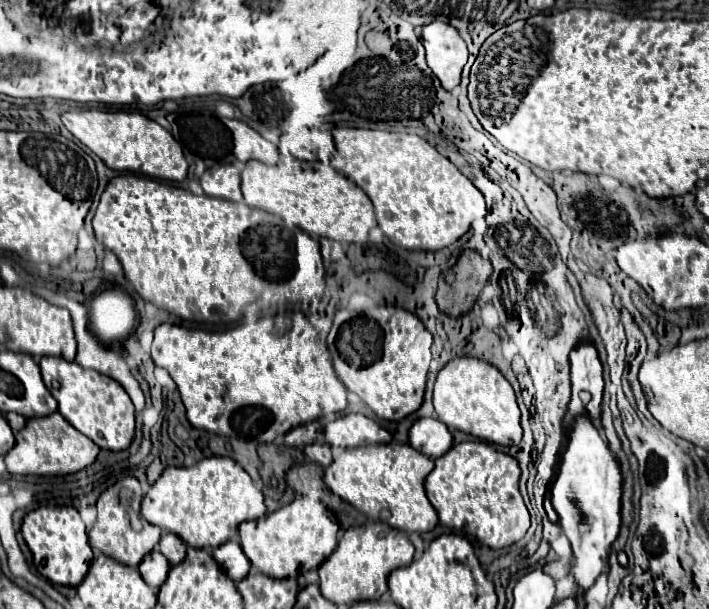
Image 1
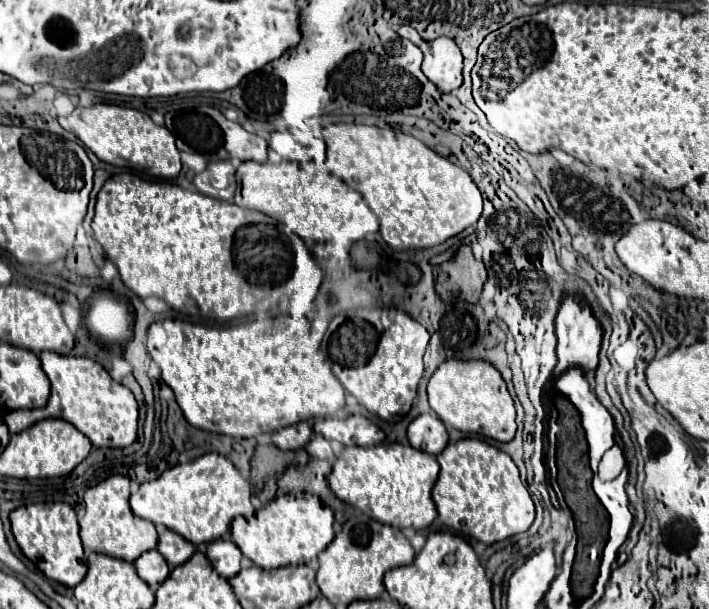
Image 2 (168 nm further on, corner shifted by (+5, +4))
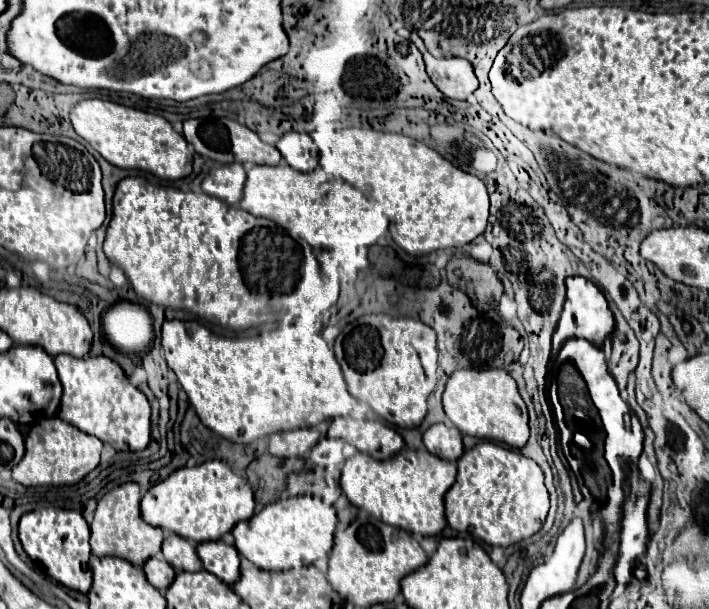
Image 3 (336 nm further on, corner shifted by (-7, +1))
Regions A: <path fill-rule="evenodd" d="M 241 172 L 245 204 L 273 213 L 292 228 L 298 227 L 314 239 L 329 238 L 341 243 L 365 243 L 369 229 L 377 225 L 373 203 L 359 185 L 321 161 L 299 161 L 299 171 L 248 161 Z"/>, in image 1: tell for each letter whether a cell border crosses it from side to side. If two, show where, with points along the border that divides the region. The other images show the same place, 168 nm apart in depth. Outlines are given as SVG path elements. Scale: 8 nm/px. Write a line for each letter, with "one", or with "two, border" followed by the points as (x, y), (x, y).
A: one

